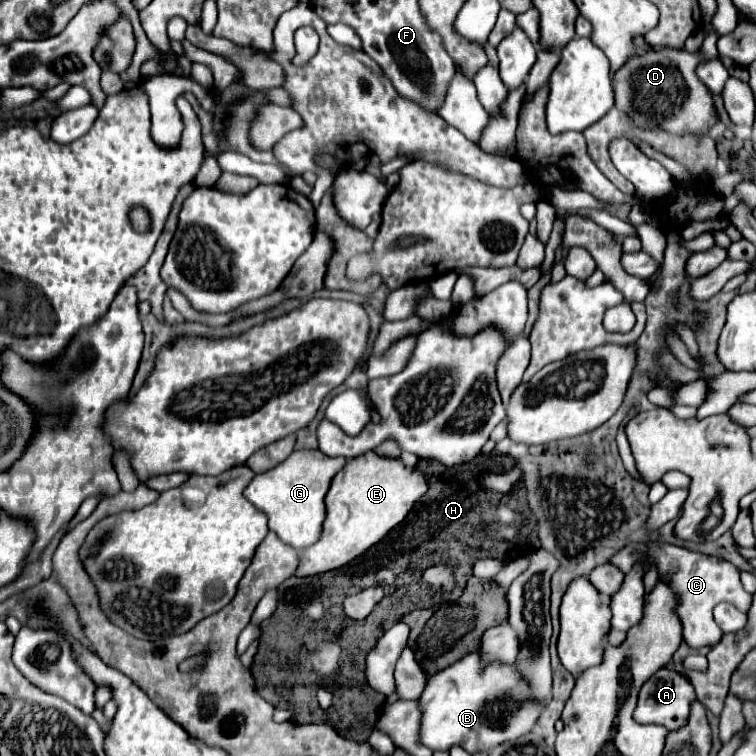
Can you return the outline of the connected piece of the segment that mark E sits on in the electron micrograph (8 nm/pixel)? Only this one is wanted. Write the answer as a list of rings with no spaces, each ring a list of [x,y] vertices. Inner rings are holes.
[[[371,450],[365,456],[347,460],[327,492],[327,522],[323,524],[323,538],[315,546],[301,552],[295,574],[323,574],[365,554],[407,518],[413,504],[427,492],[427,488],[427,476],[417,468],[405,466],[399,458],[379,456]]]

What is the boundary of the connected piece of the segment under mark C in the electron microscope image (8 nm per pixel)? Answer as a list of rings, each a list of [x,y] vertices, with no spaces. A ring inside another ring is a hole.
[[[631,542],[623,546],[617,554],[611,556],[609,564],[617,566],[623,574],[627,574],[631,568],[637,568],[637,556],[643,554],[641,570],[647,574],[651,566],[657,566],[659,580],[665,582],[673,594],[677,596],[677,606],[675,614],[681,622],[683,628],[683,642],[687,642],[691,648],[703,648],[703,646],[715,646],[721,638],[723,632],[719,632],[719,626],[713,620],[713,606],[719,602],[731,602],[739,610],[749,610],[753,596],[745,592],[739,570],[725,560],[719,560],[717,556],[707,556],[683,546],[667,544],[667,542]]]

